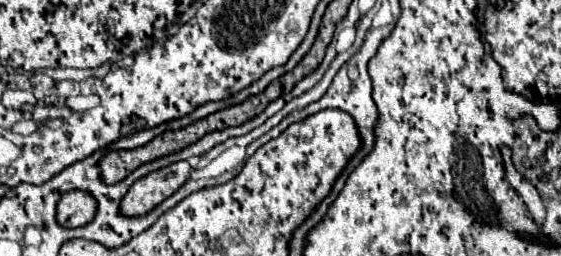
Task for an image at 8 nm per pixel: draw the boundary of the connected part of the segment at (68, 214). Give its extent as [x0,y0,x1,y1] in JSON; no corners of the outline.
[57,190,95,228]

